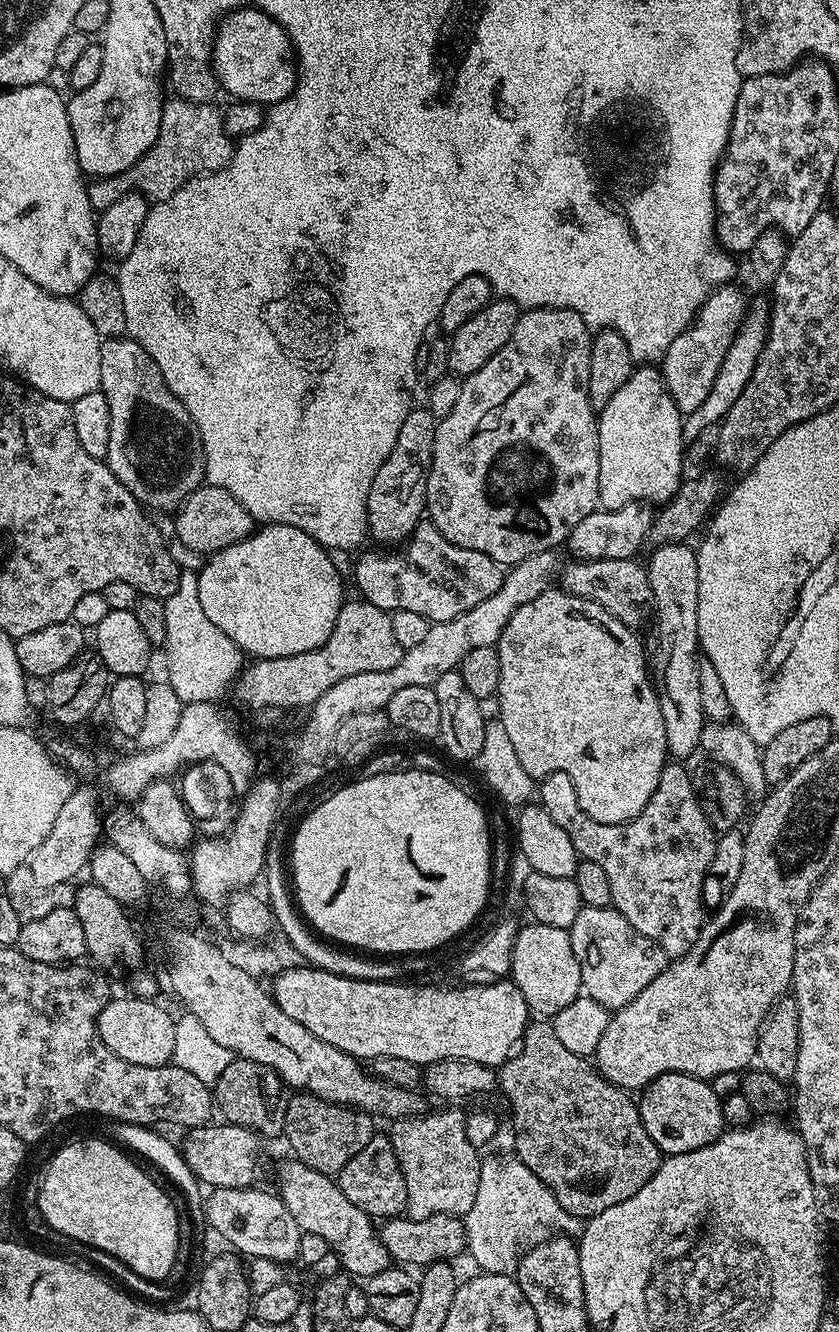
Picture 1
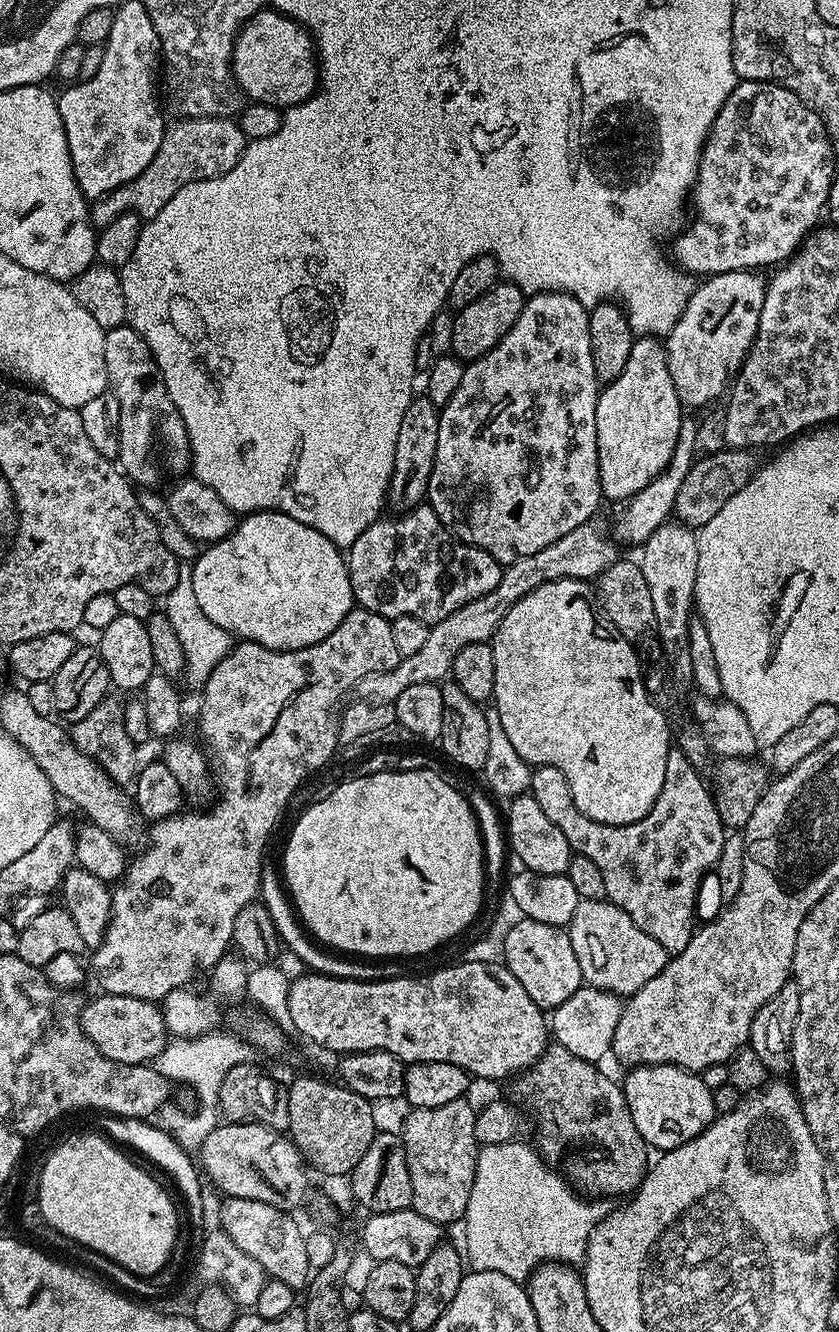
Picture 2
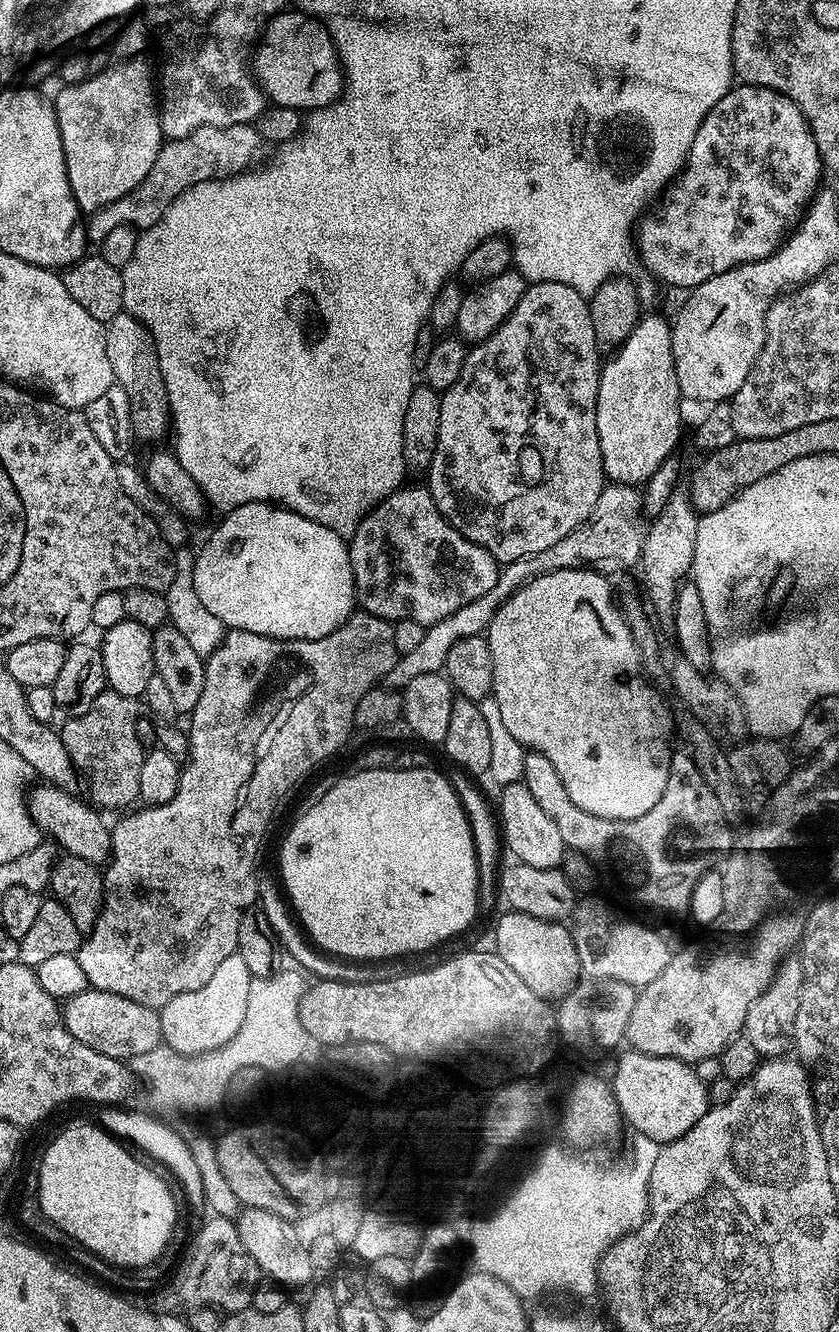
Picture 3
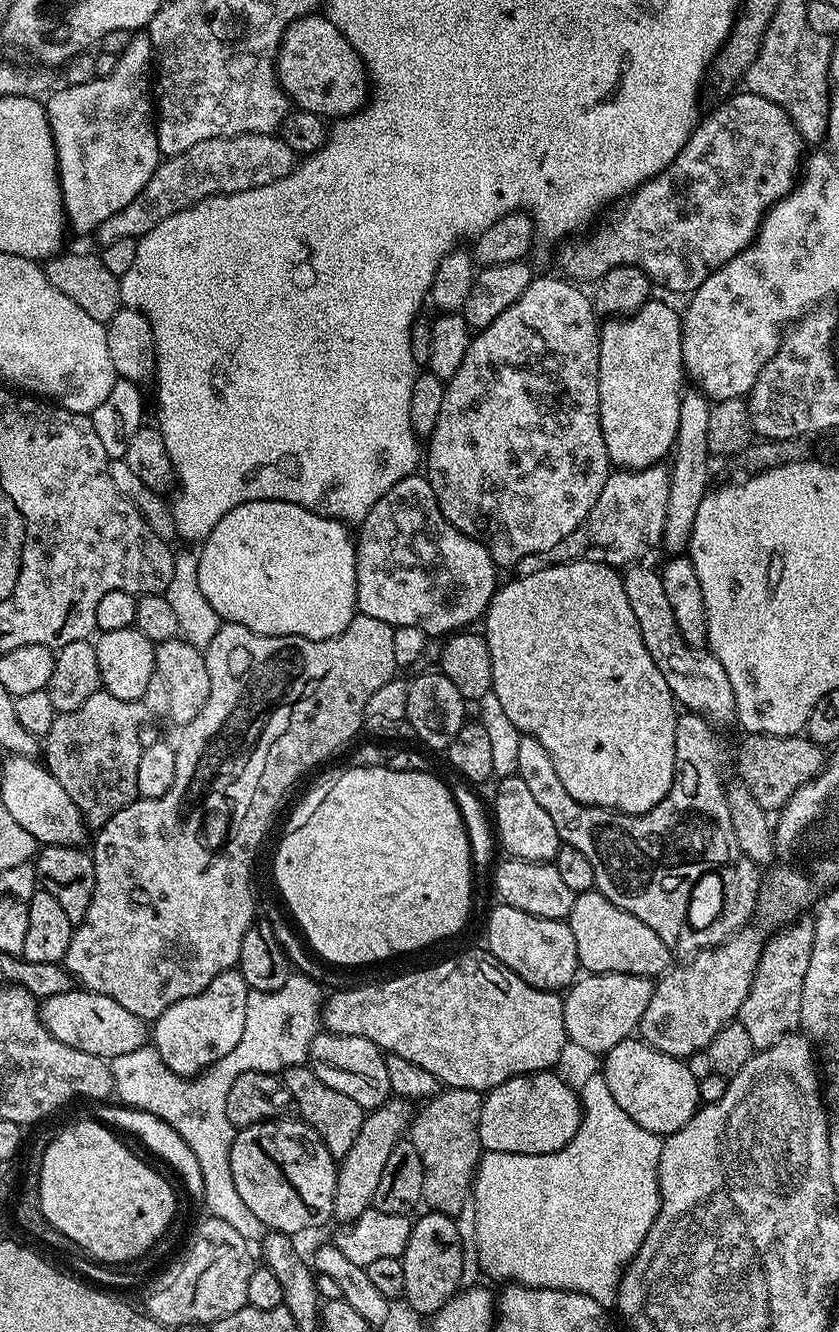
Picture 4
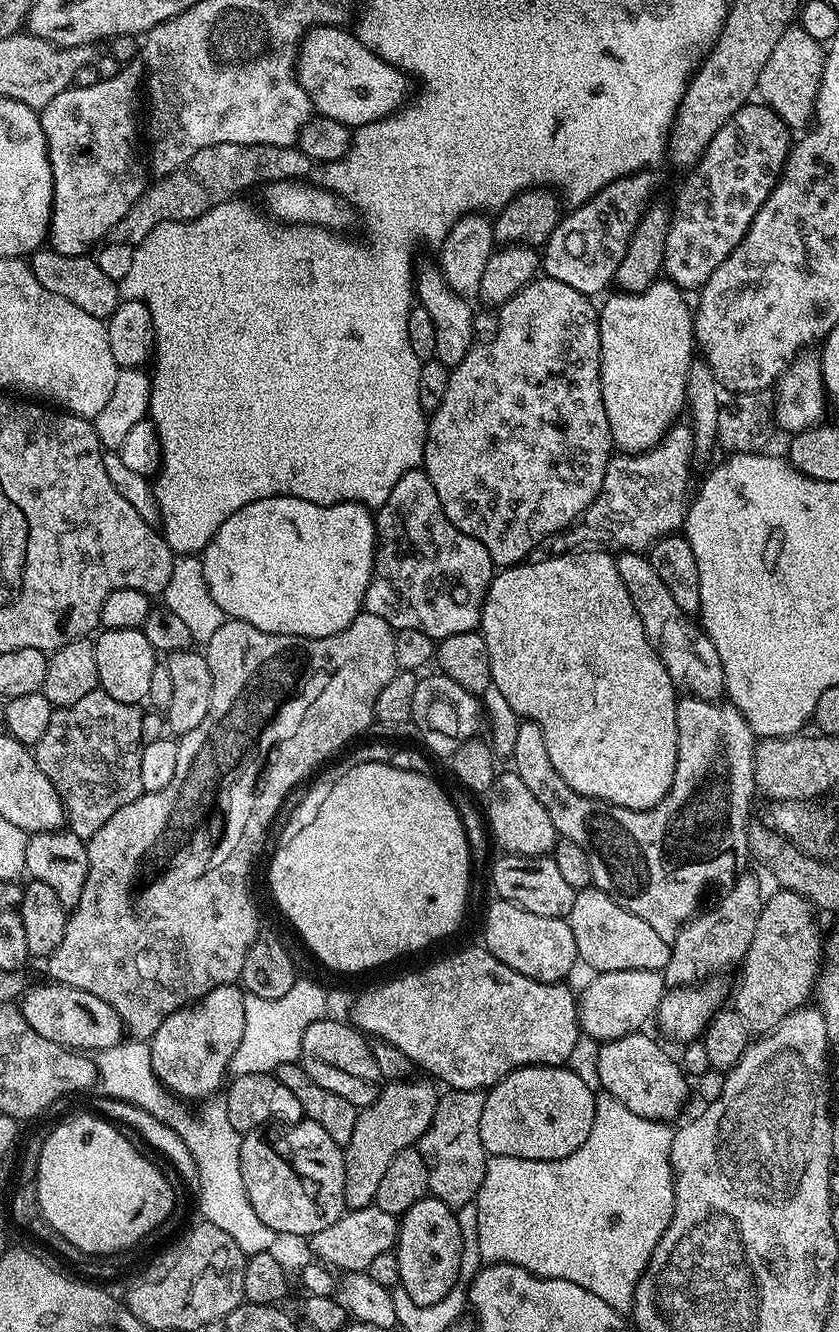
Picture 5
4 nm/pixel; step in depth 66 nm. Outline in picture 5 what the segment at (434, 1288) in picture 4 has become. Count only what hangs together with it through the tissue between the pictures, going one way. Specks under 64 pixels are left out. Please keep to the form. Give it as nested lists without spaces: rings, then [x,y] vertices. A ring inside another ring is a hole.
[[[429,1194],[399,1217],[400,1234],[394,1249],[398,1258],[399,1287],[404,1288],[418,1306],[434,1306],[434,1302],[442,1302],[446,1294],[457,1291],[460,1267],[464,1264],[464,1232],[456,1216],[459,1215],[446,1206],[446,1202]]]

